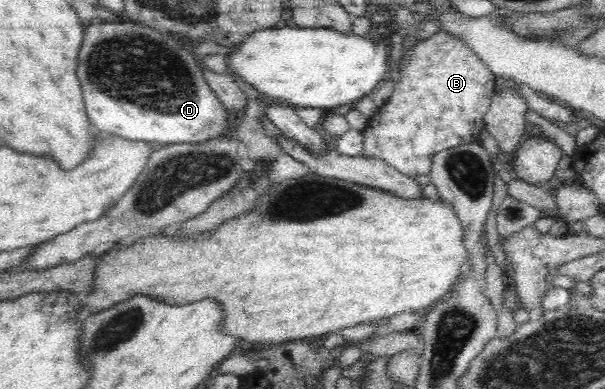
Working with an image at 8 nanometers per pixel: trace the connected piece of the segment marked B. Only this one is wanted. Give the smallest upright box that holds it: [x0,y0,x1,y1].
[362,31,496,177]

